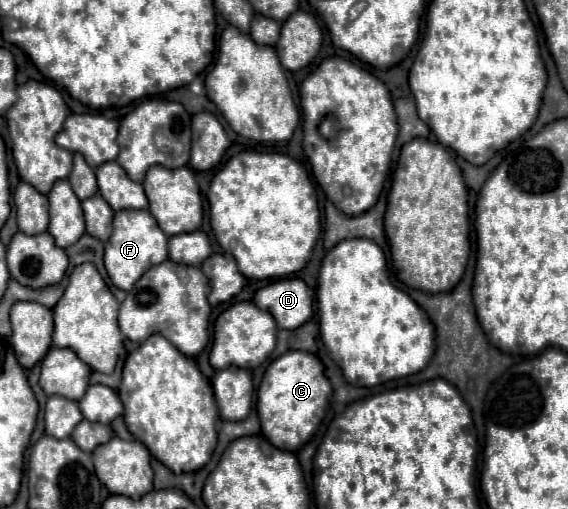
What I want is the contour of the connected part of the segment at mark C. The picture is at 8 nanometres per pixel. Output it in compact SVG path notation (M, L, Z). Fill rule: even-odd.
M301 350L285 352L283 356L279 356L269 364L257 392L257 412L263 436L279 450L297 452L321 424L331 392L333 386L325 376L325 366L315 354ZM313 412L315 412L315 424L313 424Z

